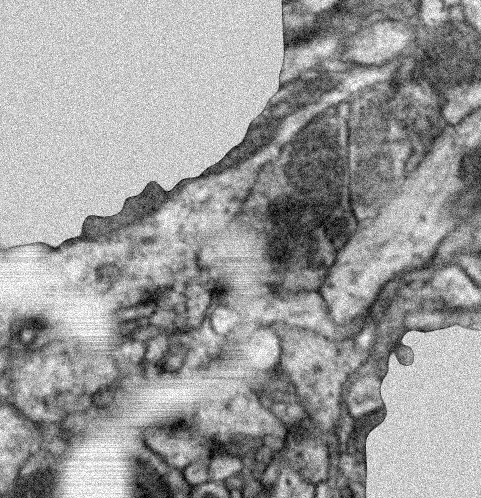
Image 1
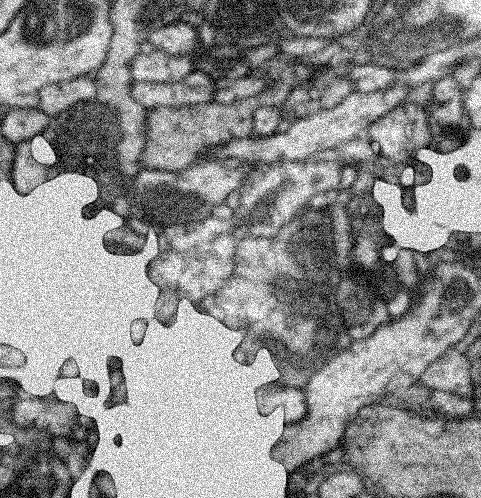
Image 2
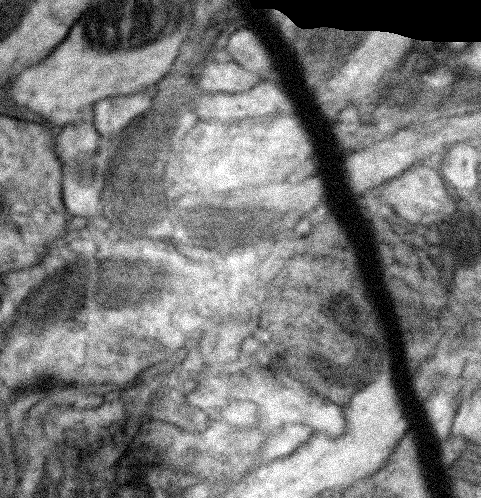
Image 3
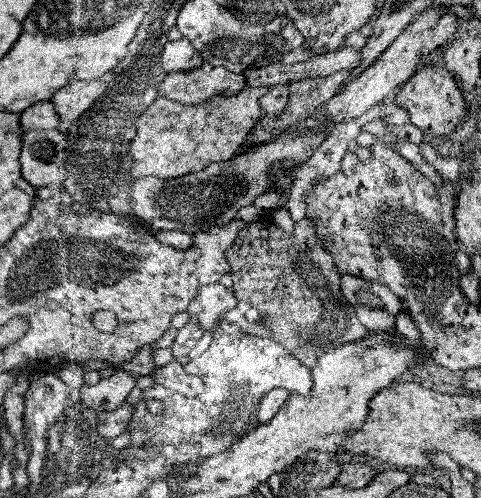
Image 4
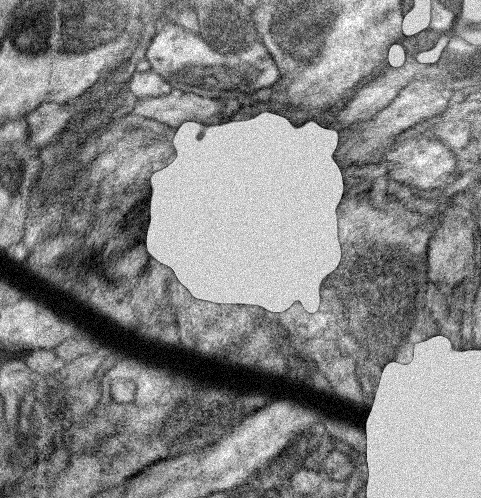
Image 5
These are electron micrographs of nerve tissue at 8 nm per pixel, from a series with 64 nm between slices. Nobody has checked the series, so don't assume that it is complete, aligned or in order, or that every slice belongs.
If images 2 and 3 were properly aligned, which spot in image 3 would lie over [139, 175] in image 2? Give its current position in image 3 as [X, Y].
[183, 197]

